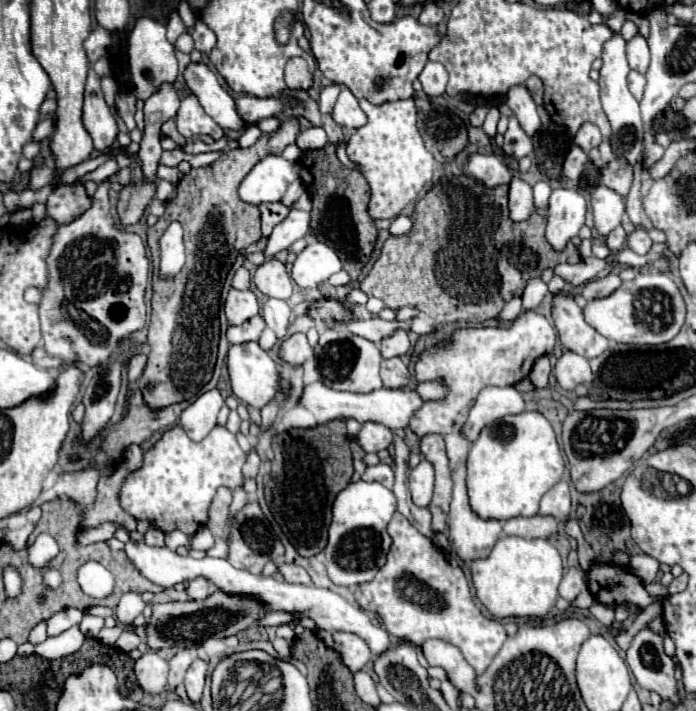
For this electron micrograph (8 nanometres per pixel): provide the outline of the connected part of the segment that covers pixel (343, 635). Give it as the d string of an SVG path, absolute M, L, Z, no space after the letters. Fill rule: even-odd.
M334 632L332 638L334 638L336 654L344 662L344 666L350 668L350 672L362 670L372 660L372 652L360 636L350 632Z

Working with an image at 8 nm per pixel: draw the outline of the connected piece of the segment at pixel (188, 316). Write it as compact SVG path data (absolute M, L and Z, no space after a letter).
M298 118L284 120L276 132L262 134L250 148L228 150L214 164L192 168L190 174L180 180L176 200L166 202L164 216L148 228L150 258L154 258L152 252L158 252L158 238L172 220L178 220L184 226L186 242L186 266L182 272L168 282L162 282L156 274L152 276L152 318L146 340L150 354L136 384L150 410L158 412L160 408L192 400L210 382L220 336L218 310L222 284L234 264L234 258L262 236L258 206L240 200L238 184L264 156L282 154L282 150L296 140L298 132Z

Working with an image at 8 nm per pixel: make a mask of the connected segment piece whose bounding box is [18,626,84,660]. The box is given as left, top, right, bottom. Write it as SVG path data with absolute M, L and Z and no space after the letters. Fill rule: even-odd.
M72 626L70 630L66 630L66 632L58 634L58 636L48 636L48 640L44 644L38 644L38 646L32 646L30 642L20 644L18 654L22 654L22 656L38 654L38 656L42 656L46 660L56 660L56 658L78 652L82 642L84 642L84 636L80 634L78 626Z

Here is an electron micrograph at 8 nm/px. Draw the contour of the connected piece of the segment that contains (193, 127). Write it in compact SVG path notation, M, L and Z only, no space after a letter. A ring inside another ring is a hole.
M190 94L182 100L178 116L176 116L176 126L178 126L178 132L186 140L190 140L198 134L208 134L214 140L220 140L224 136L222 128L218 128L218 124L204 112L204 108L200 106L200 102L194 94Z

